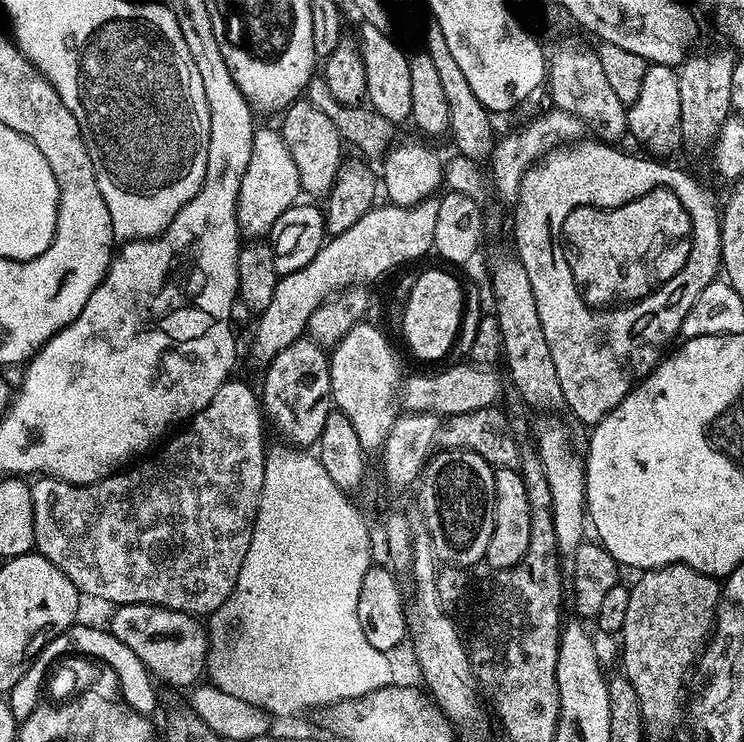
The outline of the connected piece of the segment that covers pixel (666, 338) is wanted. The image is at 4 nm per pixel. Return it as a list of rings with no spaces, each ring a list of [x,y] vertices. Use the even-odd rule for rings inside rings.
[[[588,138],[585,144],[581,142],[572,142],[567,146],[557,146],[550,152],[544,153],[531,168],[525,172],[524,177],[520,182],[520,191],[516,193],[514,197],[514,203],[516,203],[516,252],[515,255],[520,261],[520,265],[526,270],[526,278],[530,278],[530,290],[534,292],[534,302],[538,306],[538,319],[542,322],[542,334],[546,334],[546,346],[550,346],[550,358],[554,358],[554,370],[558,373],[558,386],[562,386],[562,394],[564,395],[564,404],[566,408],[569,408],[582,423],[588,424],[587,426],[595,426],[595,424],[602,418],[606,418],[606,414],[610,414],[614,411],[622,402],[622,398],[626,398],[626,394],[632,391],[638,383],[638,378],[651,377],[653,368],[660,363],[662,357],[665,355],[668,343],[672,339],[677,339],[680,327],[682,326],[682,318],[686,318],[686,310],[690,310],[690,306],[694,306],[694,298],[698,298],[698,294],[702,294],[702,290],[706,290],[706,286],[710,286],[712,280],[717,279],[718,273],[722,268],[722,261],[720,259],[720,218],[721,213],[714,205],[708,201],[706,193],[700,189],[699,184],[692,176],[687,176],[680,168],[671,168],[668,162],[661,162],[659,159],[652,158],[643,160],[640,156],[627,156],[624,152],[619,152],[619,147],[613,146],[608,142],[597,142],[595,139]],[[620,188],[624,192],[628,192],[632,188],[633,196],[632,200],[628,200],[625,204],[620,204],[617,208],[607,208],[604,205],[604,200],[608,204],[612,204],[616,200],[616,195],[619,194]]]

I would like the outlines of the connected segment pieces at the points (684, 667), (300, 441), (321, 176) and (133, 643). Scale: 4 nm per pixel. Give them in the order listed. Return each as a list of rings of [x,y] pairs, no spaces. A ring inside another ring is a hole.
[[[668,564],[665,568],[654,568],[643,573],[644,576],[636,585],[628,588],[630,594],[630,606],[626,606],[626,622],[622,629],[622,637],[624,636],[624,668],[623,675],[627,676],[630,686],[634,686],[634,694],[638,694],[638,702],[640,709],[644,715],[645,721],[652,722],[668,722],[677,715],[676,707],[680,704],[680,687],[684,684],[684,675],[688,672],[688,667],[697,663],[698,657],[709,639],[710,633],[716,622],[716,607],[718,606],[718,598],[720,597],[720,584],[713,577],[706,576],[701,572],[686,566],[685,564]]]
[[[301,338],[286,346],[263,369],[264,396],[262,392],[262,412],[276,427],[281,441],[300,450],[317,443],[326,424],[328,413],[333,411],[332,383],[328,365],[330,356],[311,338]]]
[[[307,98],[295,100],[288,105],[283,116],[282,135],[286,142],[286,150],[290,150],[290,158],[294,158],[294,166],[298,166],[301,189],[307,195],[309,192],[312,196],[327,197],[342,163],[339,130],[334,126],[334,122],[330,122],[330,118],[326,118],[326,114],[322,114],[322,110],[318,110],[318,106],[314,106]]]
[[[122,604],[115,609],[110,631],[118,642],[130,646],[153,677],[176,688],[191,689],[205,675],[208,663],[208,634],[195,615],[157,604]]]

